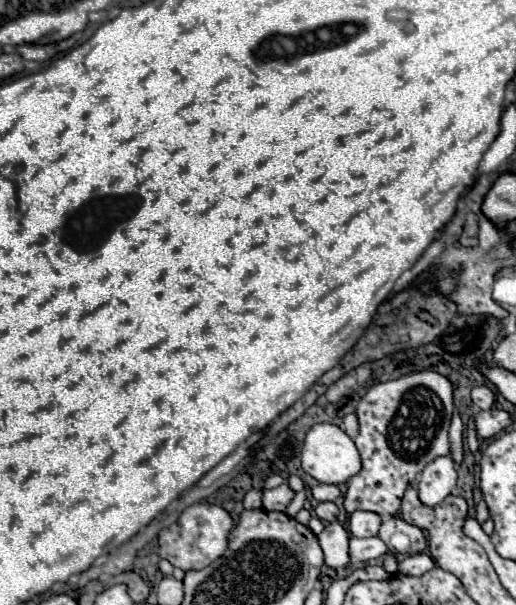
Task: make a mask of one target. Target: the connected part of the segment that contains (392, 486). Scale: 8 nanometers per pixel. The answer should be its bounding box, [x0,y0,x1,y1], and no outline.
[342,370,452,516]

